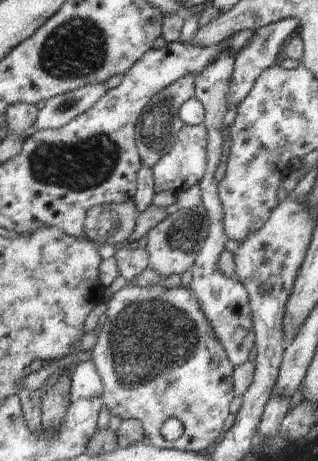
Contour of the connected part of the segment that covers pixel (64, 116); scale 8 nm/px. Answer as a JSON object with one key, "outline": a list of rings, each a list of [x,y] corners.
{"outline":[[[88,84],[47,99],[45,107],[38,112],[34,127],[37,130],[61,128],[88,111],[105,91],[103,84]]]}

